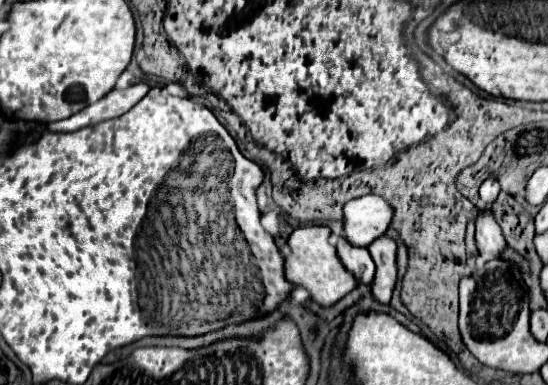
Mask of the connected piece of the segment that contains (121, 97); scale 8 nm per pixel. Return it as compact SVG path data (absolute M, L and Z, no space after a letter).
M136 83L136 85L130 85L130 87L122 89L122 91L120 89L112 89L102 99L98 99L96 103L92 103L92 105L84 107L82 111L74 113L72 117L56 121L56 123L48 123L46 131L72 133L72 131L78 131L82 127L96 125L96 123L108 121L112 117L120 117L128 109L132 109L146 95L148 89L150 87L146 83Z

